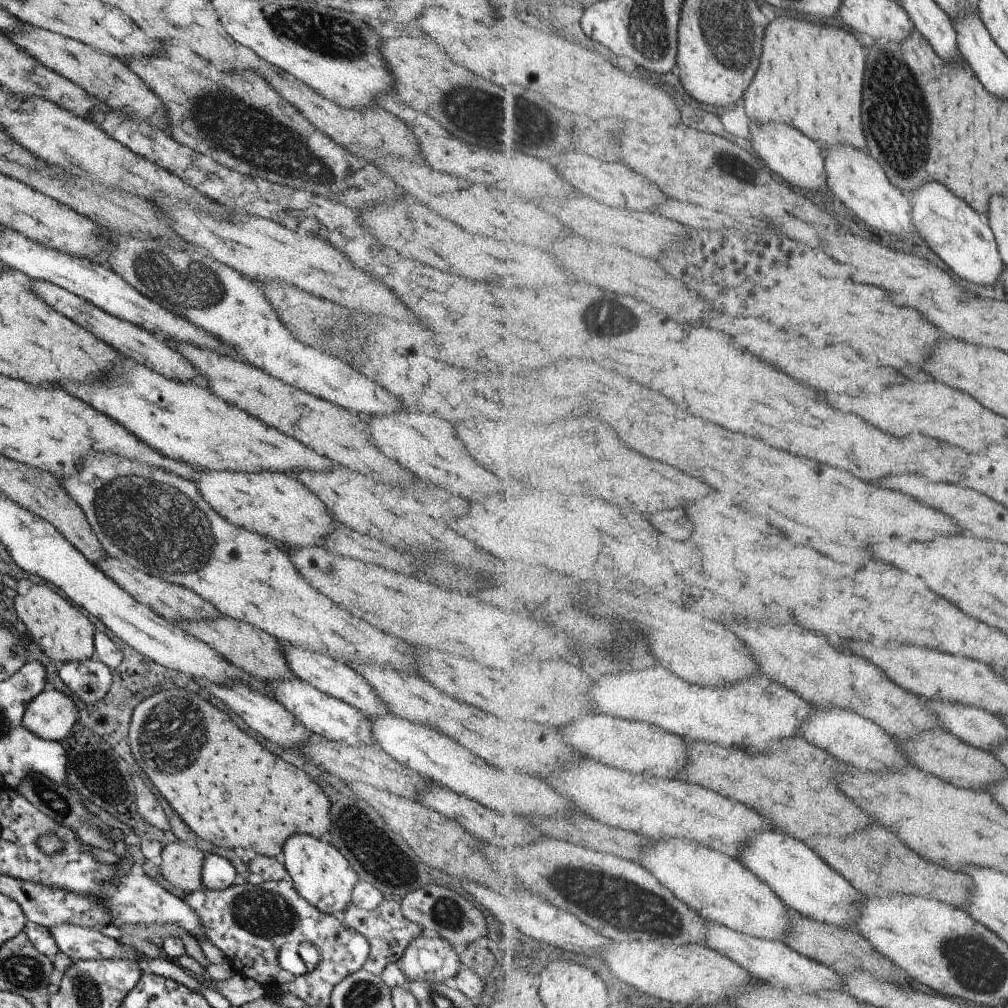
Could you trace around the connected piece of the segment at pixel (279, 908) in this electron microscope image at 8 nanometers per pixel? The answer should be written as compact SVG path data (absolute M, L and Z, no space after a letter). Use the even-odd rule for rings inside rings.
M283 879L279 881L264 881L261 884L253 885L249 883L241 884L241 886L229 886L224 890L213 891L211 889L206 889L205 891L192 891L191 893L185 894L185 898L183 898L183 902L199 916L199 926L201 926L201 930L203 930L204 938L211 943L211 945L215 946L219 949L227 959L227 962L231 965L233 971L238 973L239 975L243 975L246 978L252 979L254 982L257 982L260 986L263 986L267 992L273 992L273 996L275 998L275 994L279 994L279 992L290 993L293 994L296 998L299 998L305 1005L308 1006L325 1006L329 1007L330 1002L330 993L331 990L339 983L343 978L349 976L349 974L353 974L360 970L365 963L365 960L368 956L368 944L367 940L360 936L355 930L346 929L341 926L341 924L331 915L323 914L323 912L319 912L317 908L313 908L309 902L303 900L303 898L299 897L299 894L296 894L295 890L292 886L292 881L290 879ZM301 942L307 942L314 946L317 953L319 953L319 962L315 966L312 972L305 972L305 974L301 974L300 976L294 976L285 970L282 970L278 964L278 953L281 947L284 946L293 946L296 947Z

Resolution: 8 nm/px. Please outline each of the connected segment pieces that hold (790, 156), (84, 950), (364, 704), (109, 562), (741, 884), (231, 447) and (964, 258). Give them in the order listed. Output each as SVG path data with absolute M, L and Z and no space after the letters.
M750 123L749 143L753 146L754 153L767 162L767 166L774 173L793 186L806 190L825 192L828 195L829 176L827 176L826 158L823 148L807 138L793 126L787 124L753 124Z
M59 924L59 926L49 928L48 932L51 934L51 938L53 938L53 942L55 942L55 946L59 952L65 954L69 959L79 958L79 960L85 961L96 959L111 960L111 958L117 958L117 960L131 960L131 962L145 965L144 962L140 962L141 958L139 958L140 954L137 950L128 945L118 944L117 940L107 938L107 936L103 936L103 934L95 930L76 925Z
M278 641L277 644L281 648L281 654L283 654L283 660L285 660L287 668L291 670L294 677L307 682L307 684L317 688L323 694L327 694L332 698L337 698L337 700L349 704L349 706L353 706L353 708L359 710L365 717L383 716L383 714L389 713L387 706L373 692L373 688L349 665L325 656L325 654L310 652L299 646L291 646L287 642Z
M105 554L103 560L99 560L95 564L95 568L107 576L109 580L113 580L121 590L129 594L136 602L147 606L154 614L165 618L167 621L193 620L193 618L199 620L199 618L218 618L220 616L219 612L209 602L206 602L191 590L145 574L145 572L136 570L133 566L117 560L117 558L111 558L107 554Z
M689 838L650 839L642 852L646 854L641 856L640 865L655 874L663 886L667 886L679 900L699 912L708 922L783 943L791 936L790 908L771 890L769 884L759 880L739 859Z
M121 357L120 363L115 364L107 374L103 374L103 378L101 378L103 382L95 382L95 384L91 384L91 386L85 386L85 384L71 384L71 382L59 382L71 396L77 396L77 398L81 398L83 402L87 402L89 406L93 406L97 412L101 414L105 414L107 418L111 418L113 422L117 422L119 426L123 426L125 430L127 430L127 434L133 434L135 438L139 438L139 440L143 440L143 442L147 442L147 446L151 446L153 450L159 450L163 456L169 456L169 458L175 458L175 461L185 462L185 464L191 464L191 466L195 468L199 468L200 470L229 470L230 472L259 472L259 470L269 470L272 472L283 472L293 474L293 472L289 472L291 468L293 470L313 470L313 472L317 472L317 470L331 470L331 462L327 460L327 458L323 458L323 456L317 456L313 450L309 450L309 448L305 448L301 442L297 442L292 437L286 436L279 432L279 430L275 430L271 426L266 426L263 422L260 422L257 418L251 417L249 414L243 412L243 410L239 410L239 408L231 408L227 402L221 400L221 398L215 397L215 394L212 394L209 389L205 388L205 386L199 385L198 383L192 382L177 382L177 380L170 380L152 372L147 368L147 366L143 366L143 364L139 364L135 360Z
M927 182L915 192L909 192L909 195L913 206L913 224L919 230L918 235L950 270L982 286L988 286L993 280L1001 280L1000 274L1006 263L1001 258L993 228L986 216L955 196L941 182Z

